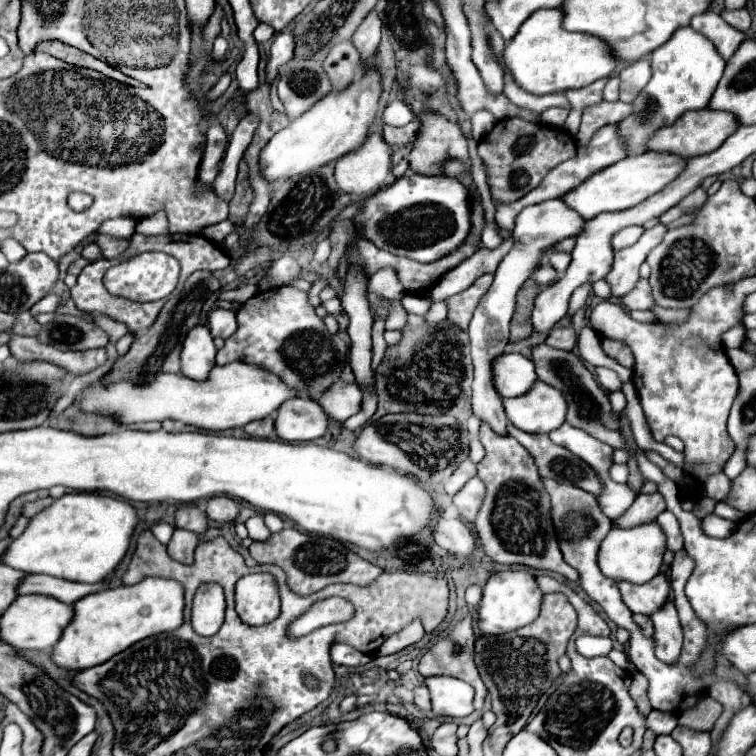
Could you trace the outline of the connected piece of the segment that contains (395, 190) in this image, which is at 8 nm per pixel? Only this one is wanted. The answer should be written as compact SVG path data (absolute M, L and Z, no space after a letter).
M414 174L410 178L398 178L392 186L368 198L364 210L354 218L354 226L358 226L366 234L366 240L374 242L382 250L412 258L416 262L434 262L462 246L462 240L466 240L470 234L470 214L472 214L470 192L466 186L462 186L462 182L446 176Z

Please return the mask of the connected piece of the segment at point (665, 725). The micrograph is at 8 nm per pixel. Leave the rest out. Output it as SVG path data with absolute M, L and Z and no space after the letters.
M652 710L646 720L648 720L648 728L654 734L672 734L672 730L678 726L676 714L666 714L666 712L658 712L658 710Z

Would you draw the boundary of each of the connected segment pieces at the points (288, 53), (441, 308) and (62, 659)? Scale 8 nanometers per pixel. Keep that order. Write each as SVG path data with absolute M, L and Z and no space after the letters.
M278 32L272 48L270 48L270 74L266 74L266 82L272 82L278 76L282 64L286 64L294 54L294 38L290 32Z
M434 302L432 304L432 308L430 308L430 312L426 314L426 320L430 322L430 324L436 324L436 322L442 322L442 320L446 320L446 302Z
M144 578L142 582L138 582L134 586L118 586L118 588L102 590L98 594L88 594L86 598L78 600L74 604L74 620L68 624L62 638L54 646L52 660L66 670L84 670L84 668L92 668L96 664L104 664L106 660L110 660L118 652L126 650L128 646L148 638L148 636L178 630L184 622L182 612L184 612L182 584L174 582L170 578Z

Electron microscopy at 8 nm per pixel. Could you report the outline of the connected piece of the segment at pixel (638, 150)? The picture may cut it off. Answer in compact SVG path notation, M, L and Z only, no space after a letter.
M690 26L678 28L678 32L662 44L650 56L652 78L642 88L642 94L634 98L632 112L626 120L618 122L618 134L624 140L628 156L644 154L648 150L648 138L664 126L670 126L688 110L706 108L724 72L724 60L716 54L708 38L694 32Z

